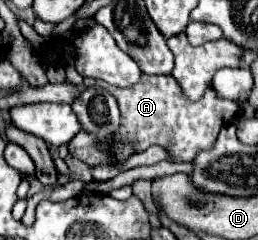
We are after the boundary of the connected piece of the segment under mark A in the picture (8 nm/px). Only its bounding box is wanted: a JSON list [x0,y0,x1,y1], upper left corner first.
[85,74,239,162]

